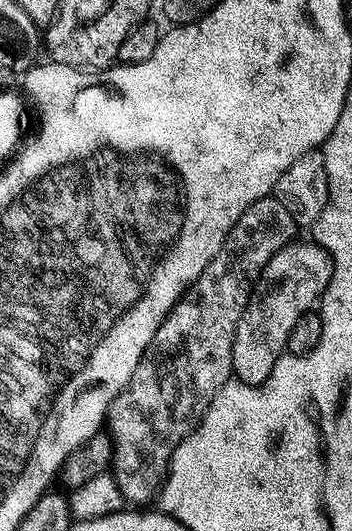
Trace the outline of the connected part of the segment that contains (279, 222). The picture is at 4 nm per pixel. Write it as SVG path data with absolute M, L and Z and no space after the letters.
M268 196L249 204L245 212L233 224L229 236L223 241L219 255L197 276L192 286L187 287L183 297L176 302L165 320L157 328L153 340L145 348L127 387L113 400L107 409L106 433L111 435L110 473L115 475L117 488L121 488L124 499L131 504L147 504L163 489L167 471L175 450L194 432L213 396L227 382L232 381L233 336L239 317L253 293L253 280L265 268L265 264L283 246L296 241L297 227L293 216L289 216L285 204L274 196Z

